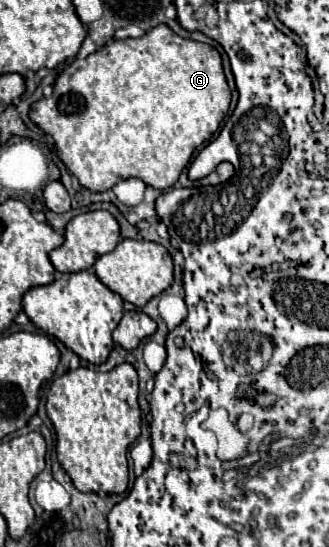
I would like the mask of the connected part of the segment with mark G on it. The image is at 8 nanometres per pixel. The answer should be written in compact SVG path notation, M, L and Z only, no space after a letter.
M158 25L154 29L150 29L146 35L138 37L138 39L122 39L122 41L112 41L108 45L104 45L100 51L80 59L76 57L56 79L54 83L54 91L48 99L42 99L42 101L36 101L32 103L30 107L30 121L36 123L44 133L52 135L54 137L54 143L56 143L56 153L58 157L62 159L62 163L68 167L68 171L72 175L78 177L80 185L94 191L94 193L104 193L108 189L112 189L116 183L124 181L124 179L130 179L130 177L136 177L136 179L142 179L146 185L154 187L154 189L168 189L172 187L182 169L190 163L192 155L210 143L212 135L216 133L216 129L220 127L220 121L224 119L226 111L230 107L230 89L228 89L228 83L226 83L226 77L224 77L224 69L222 69L222 57L220 53L212 47L212 45L206 45L206 43L198 43L198 41L190 41L190 39L182 39L180 35L176 35L172 29L168 29L166 25Z

